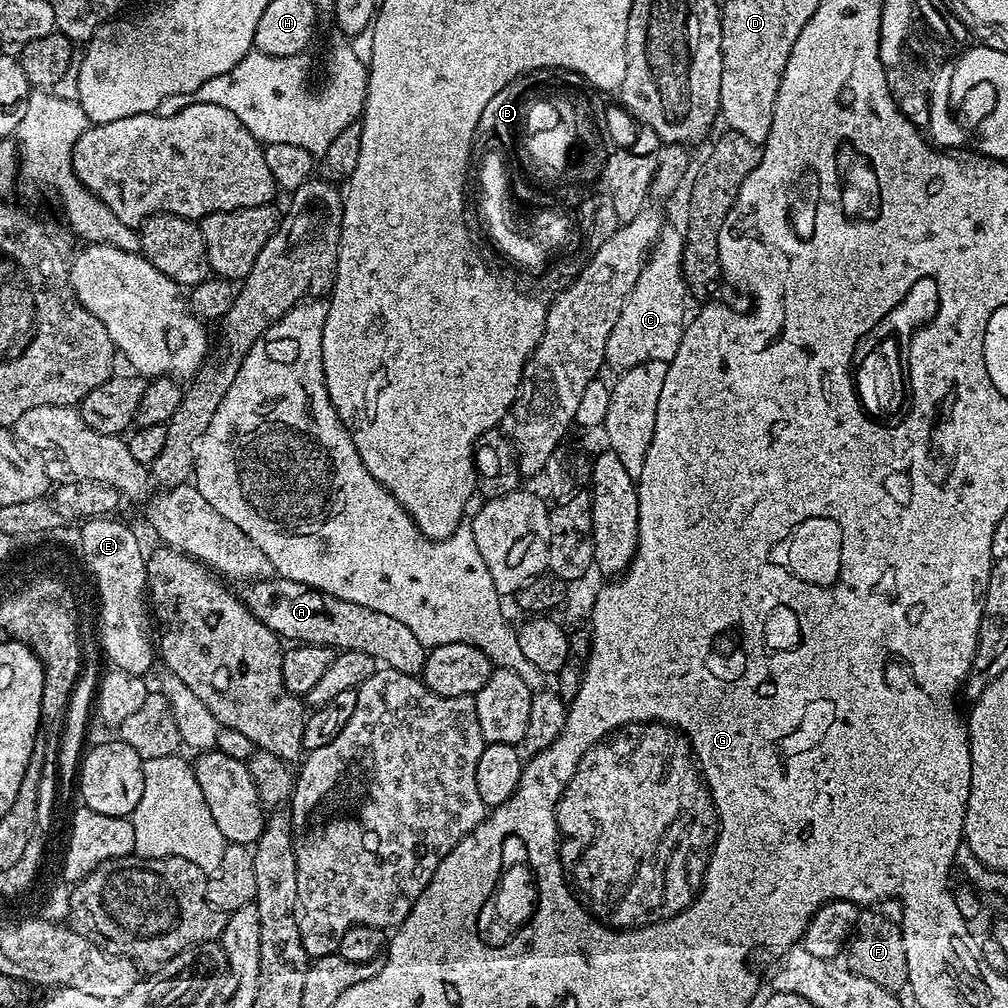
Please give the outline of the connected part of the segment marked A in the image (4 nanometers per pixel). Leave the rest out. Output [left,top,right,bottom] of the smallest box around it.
[238,574,426,676]

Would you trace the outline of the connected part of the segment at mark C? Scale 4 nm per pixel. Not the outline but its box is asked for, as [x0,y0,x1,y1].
[604,224,688,374]

